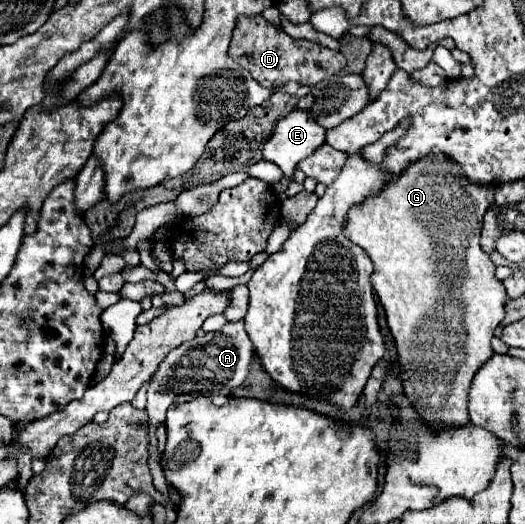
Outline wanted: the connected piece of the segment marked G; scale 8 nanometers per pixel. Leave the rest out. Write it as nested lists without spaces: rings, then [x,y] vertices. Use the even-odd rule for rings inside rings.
[[[431,156],[411,164],[403,174],[393,176],[379,194],[351,208],[343,230],[375,264],[371,282],[385,308],[387,326],[397,346],[397,364],[405,394],[433,428],[463,426],[469,422],[467,392],[471,378],[493,356],[491,338],[505,316],[507,292],[501,280],[495,278],[495,264],[479,244],[483,214],[491,206],[493,194],[493,186],[471,184],[445,156]]]

